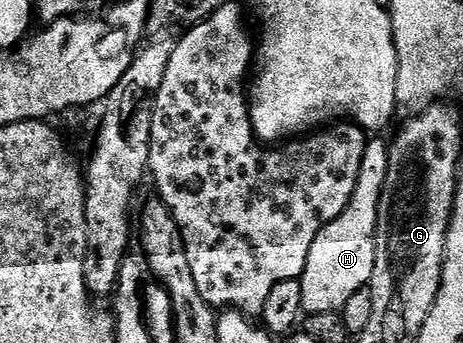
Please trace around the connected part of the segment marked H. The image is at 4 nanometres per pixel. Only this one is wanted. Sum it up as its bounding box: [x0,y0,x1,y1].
[302,145,390,314]

